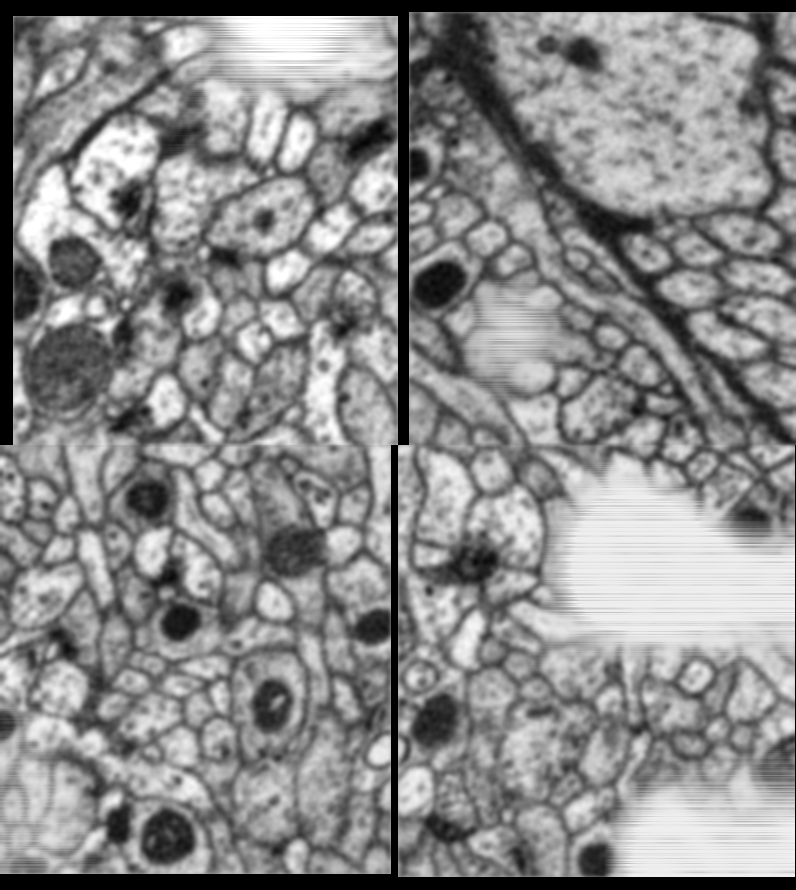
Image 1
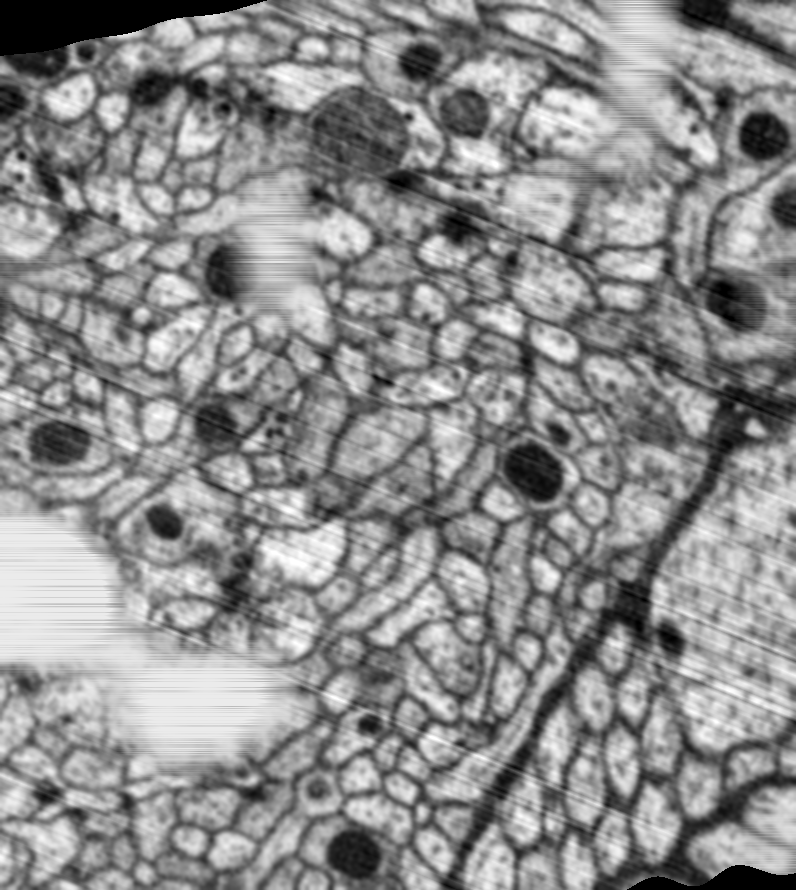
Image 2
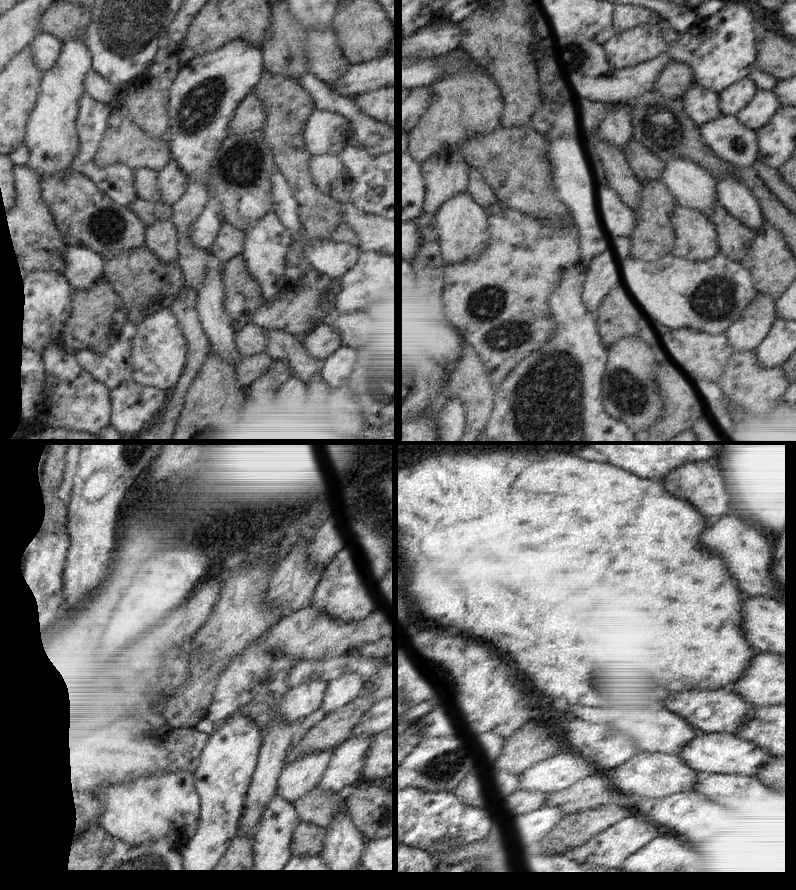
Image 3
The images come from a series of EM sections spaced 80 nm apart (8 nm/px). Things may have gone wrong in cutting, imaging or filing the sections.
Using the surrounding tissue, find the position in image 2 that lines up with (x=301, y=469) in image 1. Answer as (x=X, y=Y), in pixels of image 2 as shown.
(x=297, y=411)

